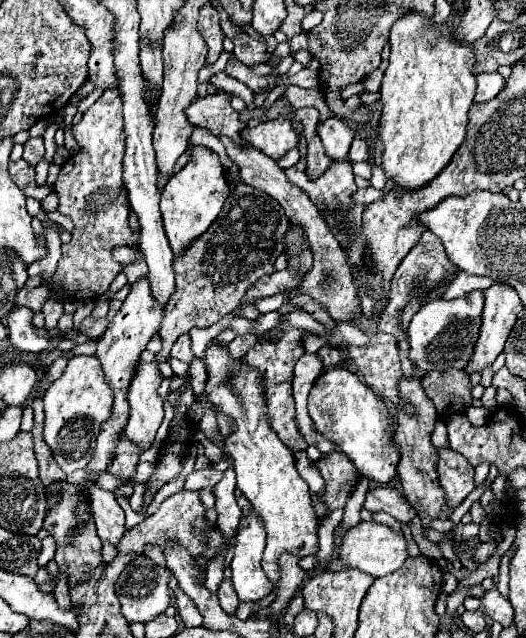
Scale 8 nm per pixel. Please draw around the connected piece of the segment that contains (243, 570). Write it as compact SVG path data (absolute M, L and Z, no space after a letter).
M251 509L243 513L239 523L239 535L235 545L235 557L231 561L233 587L243 603L255 603L273 591L271 581L261 569L261 557L265 549L265 529L257 513Z

